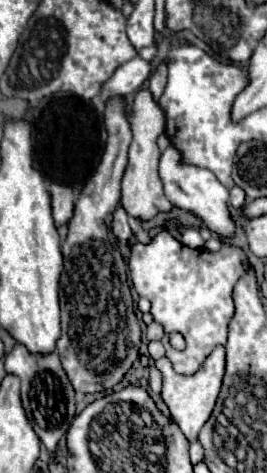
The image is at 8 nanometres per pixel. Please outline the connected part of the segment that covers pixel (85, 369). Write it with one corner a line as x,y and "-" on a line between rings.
113,98
107,102
107,146
101,158
101,164
97,166
93,178
85,184
83,192
79,194
79,200
75,204
75,214
69,220
69,234
63,242
63,260
65,268
59,282
59,302
61,302
61,338
57,340
57,352
63,362
63,368
73,382
73,388
85,394
93,394
99,390
113,388
119,384
125,376
125,372
131,368
131,364
139,358
139,344
141,344
141,330
139,320
133,310
131,290
127,286
127,264
119,252
119,246
107,228
105,220
111,220
111,214
121,198
121,176
127,166
127,148
131,142
131,130
129,122
125,118
125,108
121,98

